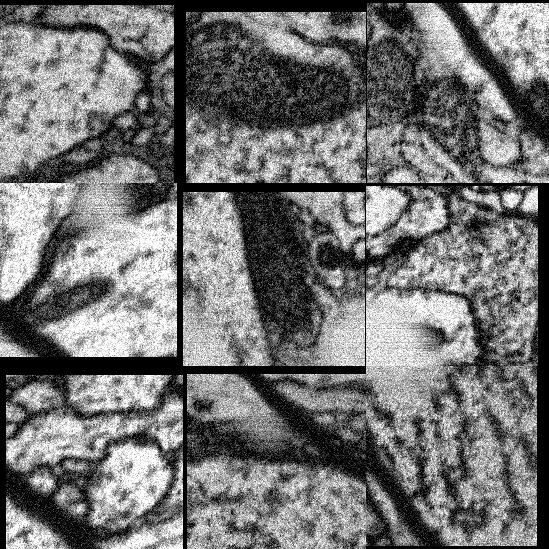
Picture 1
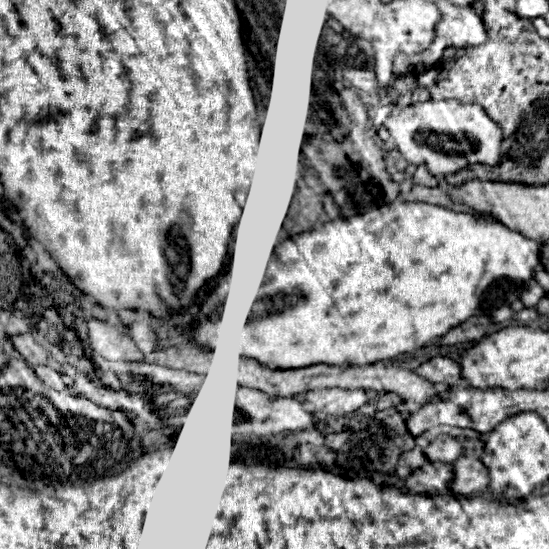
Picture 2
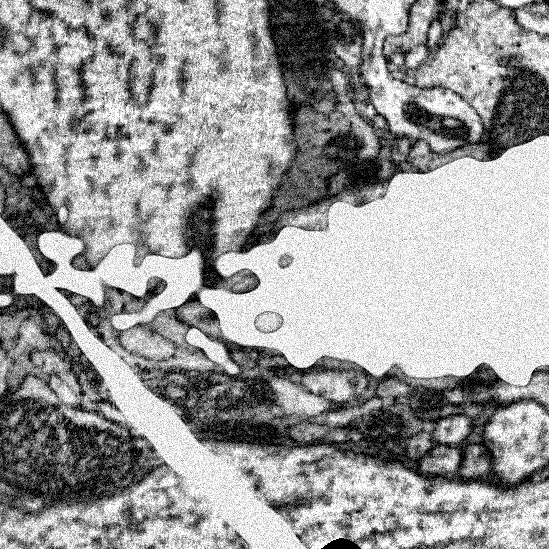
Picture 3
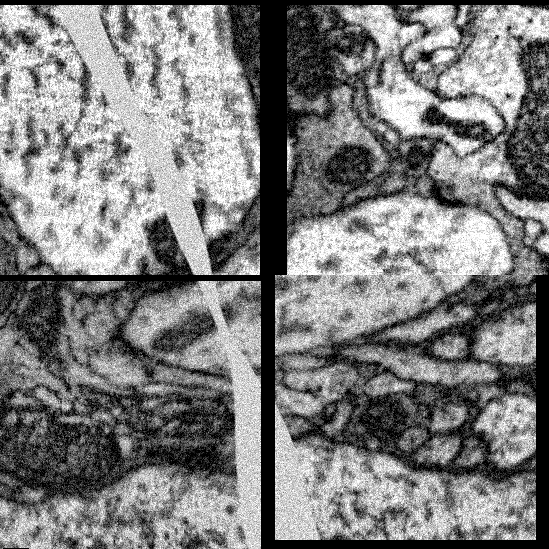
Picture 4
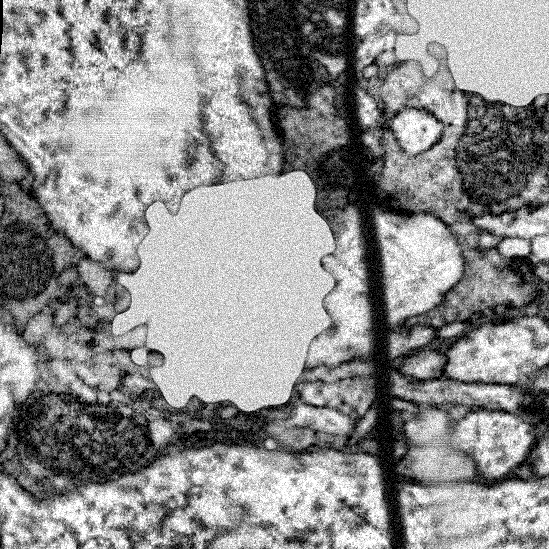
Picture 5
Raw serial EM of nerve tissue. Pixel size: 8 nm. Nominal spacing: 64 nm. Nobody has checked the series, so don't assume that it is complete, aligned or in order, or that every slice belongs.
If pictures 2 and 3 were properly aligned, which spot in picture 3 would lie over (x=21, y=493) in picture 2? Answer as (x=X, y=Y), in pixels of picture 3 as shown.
(x=17, y=513)

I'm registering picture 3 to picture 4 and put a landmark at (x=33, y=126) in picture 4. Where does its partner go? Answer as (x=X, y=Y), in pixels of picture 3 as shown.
(x=76, y=104)

